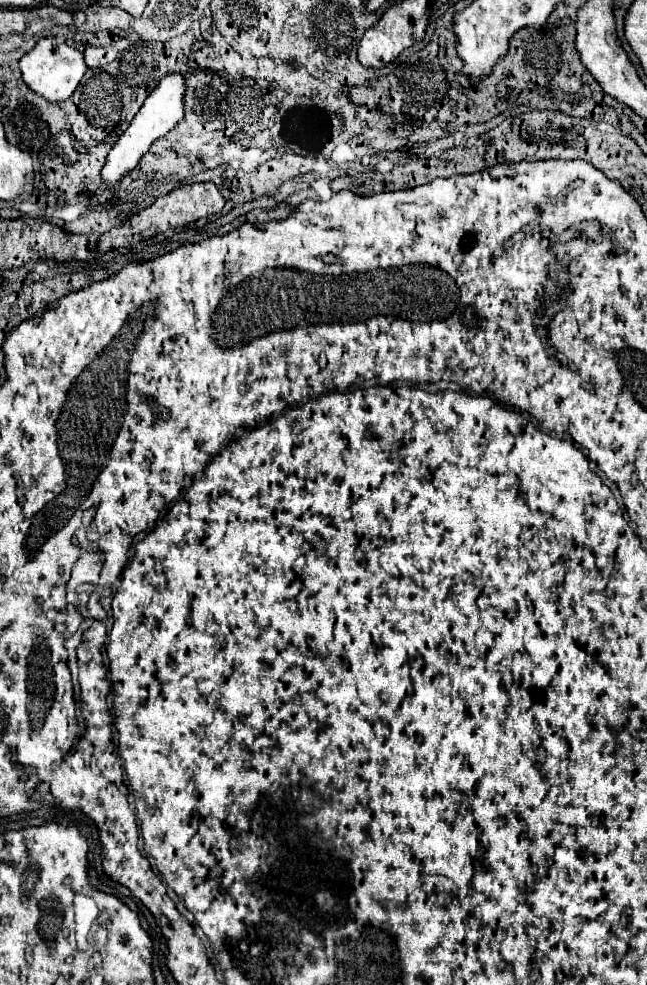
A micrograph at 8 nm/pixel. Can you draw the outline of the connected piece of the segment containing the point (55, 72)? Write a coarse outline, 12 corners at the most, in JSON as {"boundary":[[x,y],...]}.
{"boundary":[[43,37],[19,59],[23,81],[67,101],[87,71],[83,55]]}

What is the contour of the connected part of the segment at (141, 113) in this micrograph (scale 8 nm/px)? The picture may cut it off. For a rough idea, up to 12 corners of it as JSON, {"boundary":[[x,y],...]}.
{"boundary":[[183,75],[149,93],[101,171],[115,185],[183,119]]}

